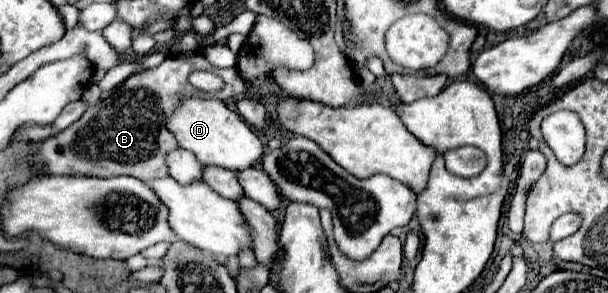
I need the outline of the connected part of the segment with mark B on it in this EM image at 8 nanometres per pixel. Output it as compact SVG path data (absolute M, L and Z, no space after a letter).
M201 52L191 56L167 56L157 68L143 70L127 78L121 86L117 86L109 98L99 100L95 106L87 108L87 112L63 132L39 142L37 146L37 166L39 170L49 170L59 176L135 176L143 182L151 182L155 178L167 178L165 156L171 150L177 150L179 144L175 136L167 130L167 118L175 112L175 106L183 98L203 98L199 90L195 90L187 78L195 70L209 70L219 74L225 80L225 88L219 94L213 94L219 100L229 100L239 90L245 88L237 68L215 68L207 62Z

